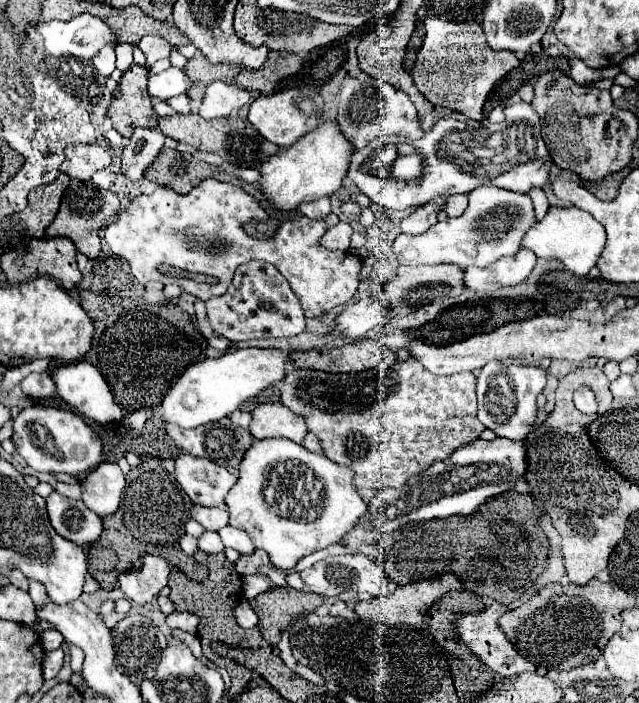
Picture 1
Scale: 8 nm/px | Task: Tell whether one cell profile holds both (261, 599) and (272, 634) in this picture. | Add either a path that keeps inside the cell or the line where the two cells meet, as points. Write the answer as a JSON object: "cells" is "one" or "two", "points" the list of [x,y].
{"cells":"one","points":[[275,613]]}

